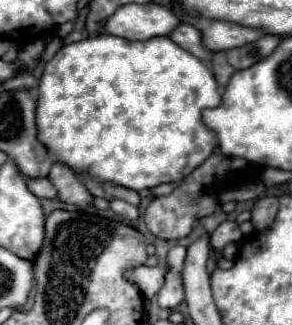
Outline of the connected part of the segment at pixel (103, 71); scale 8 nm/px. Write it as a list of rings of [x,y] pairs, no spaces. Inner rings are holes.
[[[99,34],[99,36],[89,36],[89,38],[73,42],[73,44],[65,44],[45,64],[43,76],[39,80],[39,98],[37,98],[37,118],[35,118],[37,140],[51,154],[55,154],[57,162],[71,168],[73,172],[95,178],[97,182],[111,182],[111,184],[127,186],[127,188],[139,192],[139,190],[145,190],[145,188],[155,188],[163,182],[181,180],[183,176],[189,176],[197,166],[201,166],[209,158],[209,154],[217,146],[217,140],[215,140],[215,134],[201,122],[201,110],[215,108],[219,104],[221,104],[221,94],[219,94],[219,88],[217,88],[217,82],[215,82],[211,70],[199,58],[195,58],[193,54],[187,54],[187,50],[175,46],[167,36],[149,38],[145,42],[133,42],[133,40],[125,40],[125,38],[117,38],[117,36]]]

